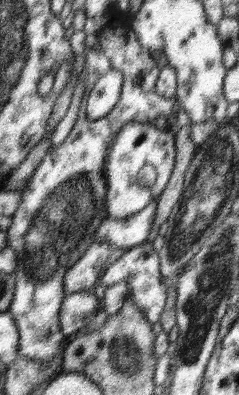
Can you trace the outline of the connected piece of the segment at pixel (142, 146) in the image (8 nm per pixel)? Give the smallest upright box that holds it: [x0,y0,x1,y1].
[103,122,176,220]

